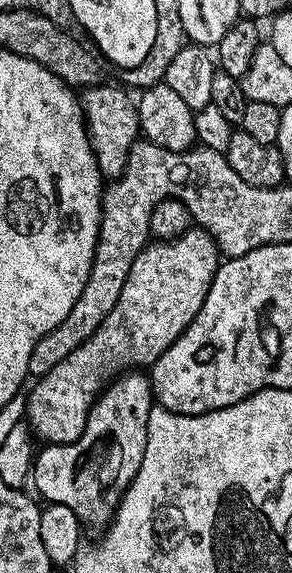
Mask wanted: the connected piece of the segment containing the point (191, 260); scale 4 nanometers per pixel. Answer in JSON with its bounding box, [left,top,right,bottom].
[25,226,220,444]

